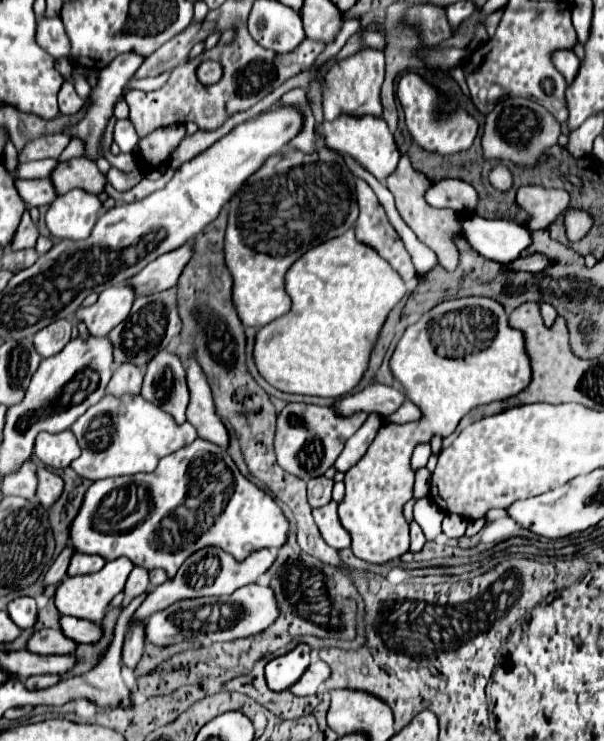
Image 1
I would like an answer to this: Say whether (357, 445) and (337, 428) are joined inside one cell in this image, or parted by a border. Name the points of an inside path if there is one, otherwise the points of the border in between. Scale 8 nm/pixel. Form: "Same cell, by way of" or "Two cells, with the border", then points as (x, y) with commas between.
Two cells, with the border (333, 466), (341, 451), (343, 451), (345, 443), (365, 424), (368, 416)

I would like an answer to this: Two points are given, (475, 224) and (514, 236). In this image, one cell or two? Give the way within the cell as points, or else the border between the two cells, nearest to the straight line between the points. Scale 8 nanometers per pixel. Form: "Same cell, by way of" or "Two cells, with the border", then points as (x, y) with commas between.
Same cell, by way of (495, 228)

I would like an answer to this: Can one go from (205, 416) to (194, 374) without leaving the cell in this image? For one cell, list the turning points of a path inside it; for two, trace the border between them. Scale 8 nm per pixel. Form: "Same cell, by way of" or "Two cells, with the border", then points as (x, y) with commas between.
Same cell, by way of (205, 414)

